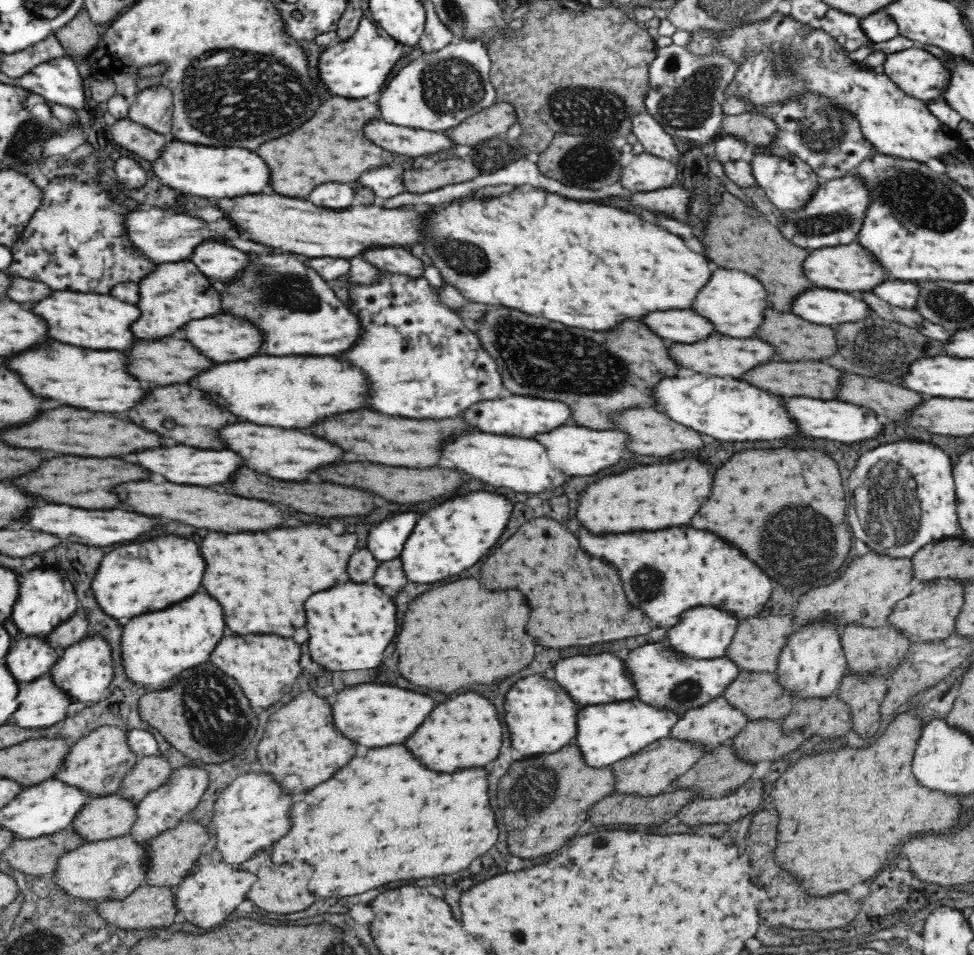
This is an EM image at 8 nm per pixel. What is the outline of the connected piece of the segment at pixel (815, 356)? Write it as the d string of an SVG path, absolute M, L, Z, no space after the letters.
M772 308L769 310L763 325L760 326L758 338L772 342L772 345L778 348L780 360L788 362L822 361L828 360L838 353L839 341L835 326L808 321L792 312L783 313Z

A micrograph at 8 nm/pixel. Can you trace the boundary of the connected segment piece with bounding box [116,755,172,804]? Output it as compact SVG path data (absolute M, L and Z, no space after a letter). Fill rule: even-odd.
M161 755L146 756L136 761L121 780L116 794L133 804L167 781L172 772L168 761Z

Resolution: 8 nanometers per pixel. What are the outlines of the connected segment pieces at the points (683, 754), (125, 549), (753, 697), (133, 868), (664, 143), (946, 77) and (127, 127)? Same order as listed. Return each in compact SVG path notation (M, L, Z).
M670 738L652 742L644 750L640 750L640 754L634 754L632 758L624 758L624 762L612 764L616 778L614 790L620 794L638 794L638 796L660 794L670 786L672 780L684 774L703 754L699 746L692 746L688 742L684 744Z
M158 538L142 544L122 546L106 554L92 578L92 592L104 614L116 620L134 618L146 612L158 612L190 598L200 588L202 576L204 560L200 558L196 544L182 542L180 538Z
M740 672L738 678L728 686L724 698L740 710L748 722L760 719L781 722L796 700L778 684L775 673L770 676L752 672Z
M129 834L98 842L84 842L76 850L66 852L57 860L53 873L56 884L68 896L80 900L117 901L126 898L135 888L147 884L144 866L145 847L146 845L138 846Z
M648 112L638 114L632 120L633 133L638 142L644 146L644 152L667 160L672 164L680 162L680 152L674 138Z
M911 47L909 49L896 51L887 55L883 64L885 75L906 92L909 96L917 100L926 102L936 102L945 100L948 88L953 80L953 72L949 70L946 61L934 56L930 50L923 50L921 47Z
M128 118L116 120L108 130L118 145L151 163L156 162L164 154L164 148L168 146L168 138L170 138Z

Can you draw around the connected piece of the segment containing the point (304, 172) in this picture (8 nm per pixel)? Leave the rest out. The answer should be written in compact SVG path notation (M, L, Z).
M334 96L324 102L324 106L318 110L318 114L306 122L300 130L282 136L278 140L272 140L264 144L258 154L272 166L272 186L278 194L300 198L308 196L316 186L324 182L342 182L342 184L354 183L362 174L370 170L378 170L384 166L395 166L394 154L380 145L376 145L367 137L367 126L376 119L382 119L380 112L380 100L370 100L370 96L364 98L345 98Z

